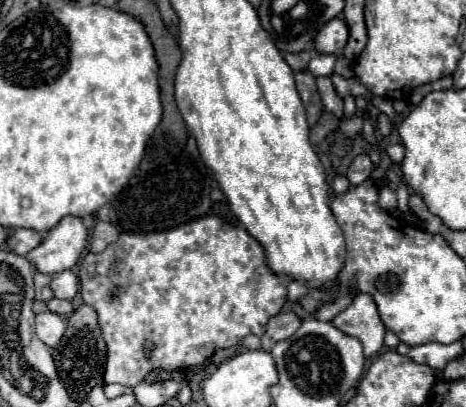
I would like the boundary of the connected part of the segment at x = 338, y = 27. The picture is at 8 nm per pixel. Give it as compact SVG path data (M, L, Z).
M332 19L330 23L326 23L320 29L314 45L316 45L316 49L320 53L340 55L342 49L344 49L344 45L348 43L348 33L350 33L348 31L348 23L344 19Z

